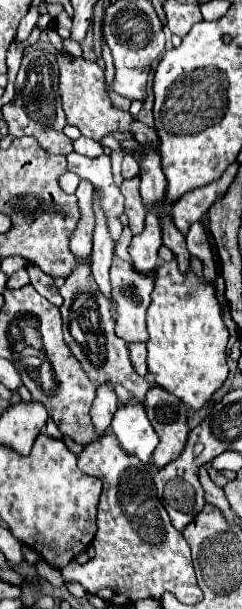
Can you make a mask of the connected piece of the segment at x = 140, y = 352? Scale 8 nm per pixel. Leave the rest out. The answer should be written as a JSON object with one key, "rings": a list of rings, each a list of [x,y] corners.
{"rings":[[[135,342],[135,344],[127,344],[129,348],[129,358],[133,362],[133,368],[139,376],[147,376],[147,362],[145,362],[145,342]]]}

